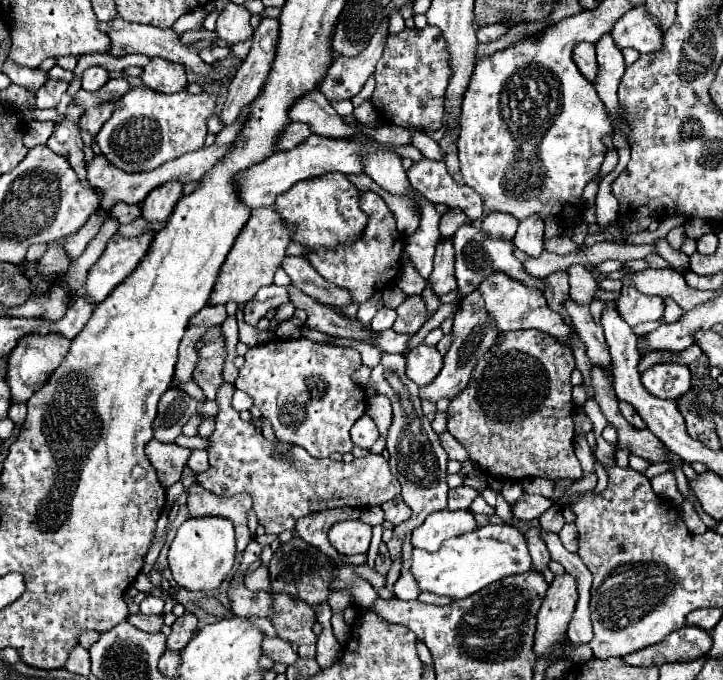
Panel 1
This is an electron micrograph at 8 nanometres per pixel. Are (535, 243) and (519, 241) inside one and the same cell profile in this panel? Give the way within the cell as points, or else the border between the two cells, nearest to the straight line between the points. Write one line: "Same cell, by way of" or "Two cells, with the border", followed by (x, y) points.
Same cell, by way of (527, 243)

